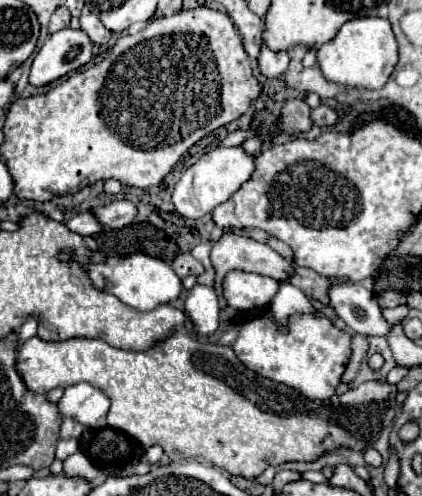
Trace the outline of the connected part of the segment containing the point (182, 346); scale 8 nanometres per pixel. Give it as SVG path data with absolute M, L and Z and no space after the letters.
M172 331L148 351L124 351L110 347L100 339L44 341L40 337L30 337L18 351L18 371L34 393L48 393L54 387L88 381L90 385L100 387L112 401L112 409L106 417L110 427L132 435L144 447L160 443L174 463L176 459L204 459L230 475L242 475L246 479L256 479L272 463L314 461L334 447L350 447L356 451L368 449L380 437L382 427L388 427L396 417L398 391L390 383L366 381L346 395L308 403L298 391L254 375L238 361L230 347L198 341L182 331Z

